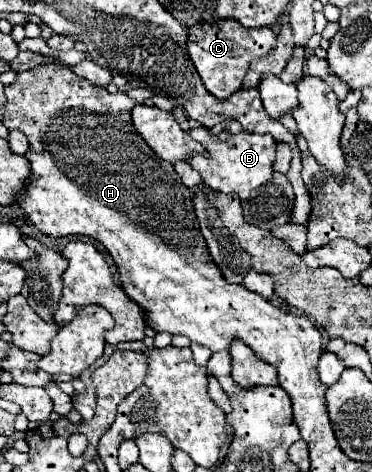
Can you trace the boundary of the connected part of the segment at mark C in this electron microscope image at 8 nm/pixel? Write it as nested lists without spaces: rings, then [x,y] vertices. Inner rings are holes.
[[[224,19],[220,23],[202,23],[200,27],[188,29],[188,53],[204,83],[204,87],[216,99],[228,99],[240,89],[240,83],[252,63],[252,57],[264,57],[278,43],[276,33],[270,27],[246,29],[234,19]]]

